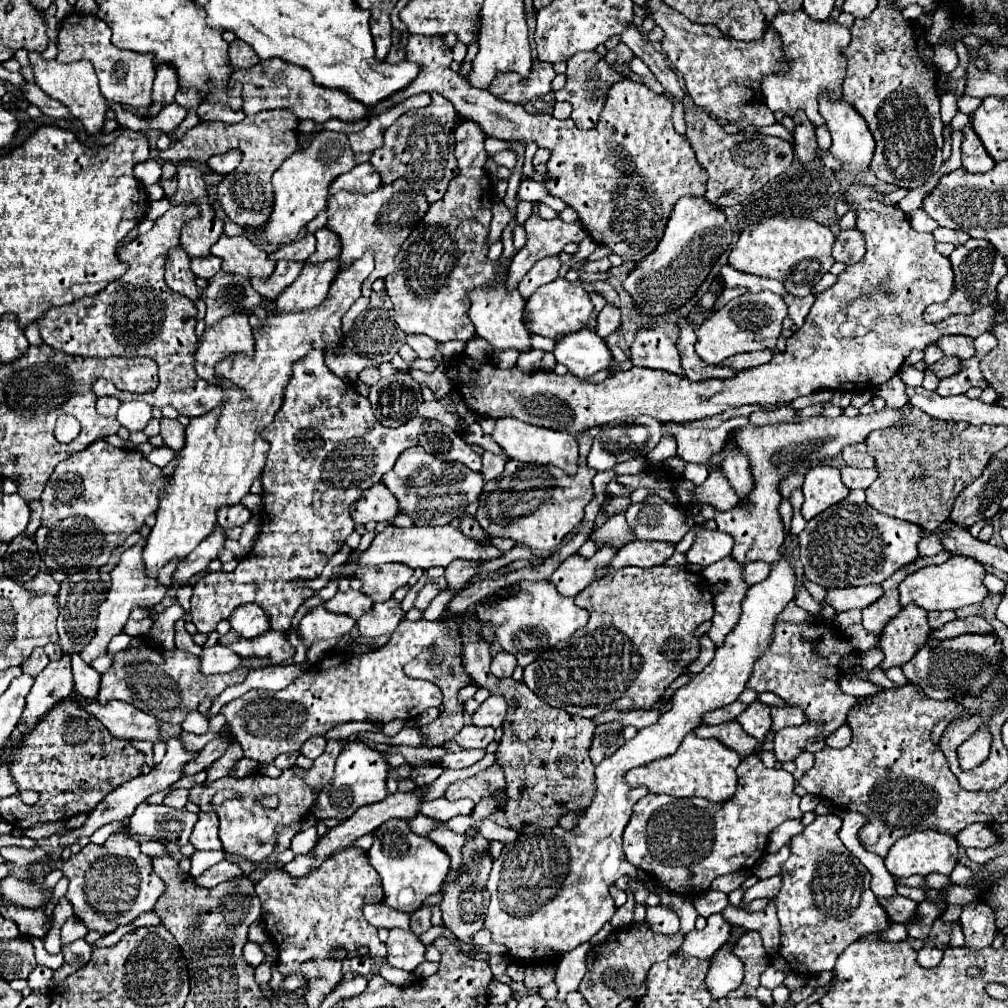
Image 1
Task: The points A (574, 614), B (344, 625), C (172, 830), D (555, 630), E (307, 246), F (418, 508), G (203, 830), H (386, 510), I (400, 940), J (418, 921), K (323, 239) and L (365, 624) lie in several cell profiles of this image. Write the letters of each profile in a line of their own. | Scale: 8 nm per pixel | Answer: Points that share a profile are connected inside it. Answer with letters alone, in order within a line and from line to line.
A D
B
C
E
F
G
H
I
J
K
L

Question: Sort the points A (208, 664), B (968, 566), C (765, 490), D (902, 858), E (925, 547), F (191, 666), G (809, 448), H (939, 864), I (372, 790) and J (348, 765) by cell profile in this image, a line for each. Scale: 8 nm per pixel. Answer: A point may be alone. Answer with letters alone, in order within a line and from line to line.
A
B
C G
D H
E
F
I J

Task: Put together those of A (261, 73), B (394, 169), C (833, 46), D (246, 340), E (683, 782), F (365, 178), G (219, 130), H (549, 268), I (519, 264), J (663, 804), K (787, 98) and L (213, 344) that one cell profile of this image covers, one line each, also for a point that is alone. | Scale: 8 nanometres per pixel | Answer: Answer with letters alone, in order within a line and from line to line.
A
B
C K
D L
E
F
G
H
I
J

